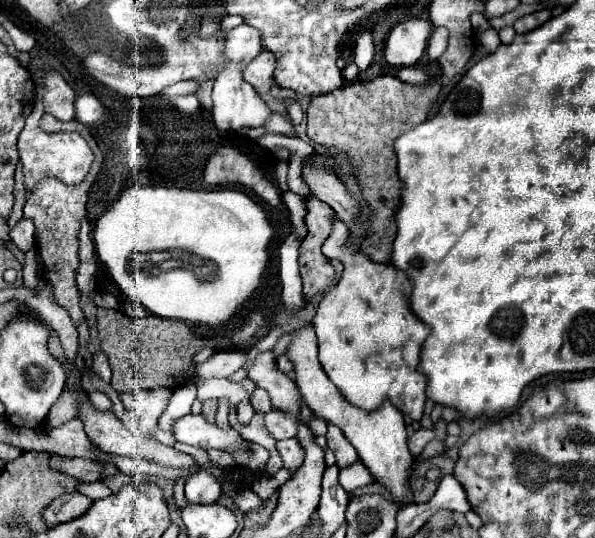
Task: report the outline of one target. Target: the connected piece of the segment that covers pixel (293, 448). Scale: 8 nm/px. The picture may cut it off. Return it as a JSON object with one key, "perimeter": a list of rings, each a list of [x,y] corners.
{"perimeter":[[[289,438],[289,440],[279,440],[277,442],[277,450],[283,458],[283,464],[285,468],[289,470],[297,470],[301,464],[303,464],[303,456],[305,456],[305,450],[299,446],[299,440],[295,438]]]}

